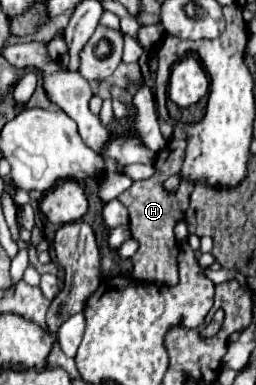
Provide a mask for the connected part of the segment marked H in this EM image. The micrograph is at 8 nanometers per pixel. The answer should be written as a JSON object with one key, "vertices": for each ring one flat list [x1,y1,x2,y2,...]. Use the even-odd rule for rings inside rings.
{"vertices":[[170,140,164,150,156,154,154,168,156,172,140,182,134,182,128,190,124,190,118,200,128,208,130,212,130,230,132,236,140,242,138,252,132,256,132,276,142,282,158,282,158,284,176,284,178,282,178,268,176,268,176,256,178,256,178,242,174,238,174,224,184,216,188,208,190,194,194,190,194,184,190,180,180,180,176,192,166,192,164,182,182,170,182,160,186,152,186,140]]}

